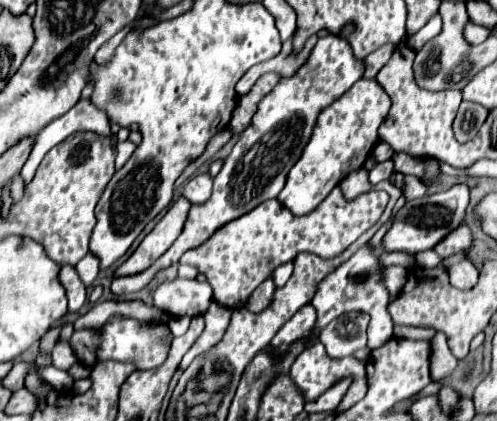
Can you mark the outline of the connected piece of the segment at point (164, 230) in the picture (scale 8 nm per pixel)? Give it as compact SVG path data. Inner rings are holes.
M179 197L173 203L173 207L165 213L165 217L155 225L155 229L133 251L133 255L115 269L113 277L137 275L143 269L149 269L179 237L189 209L191 209L191 203L185 197Z

